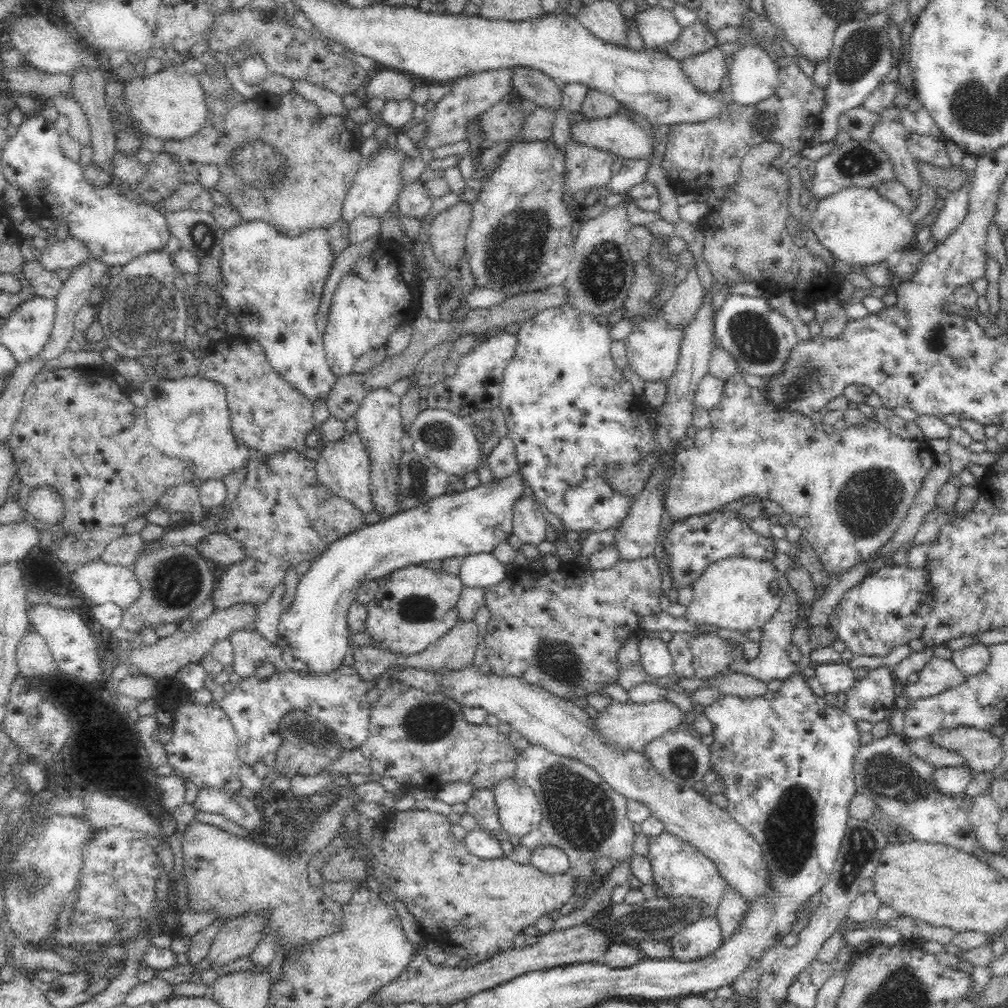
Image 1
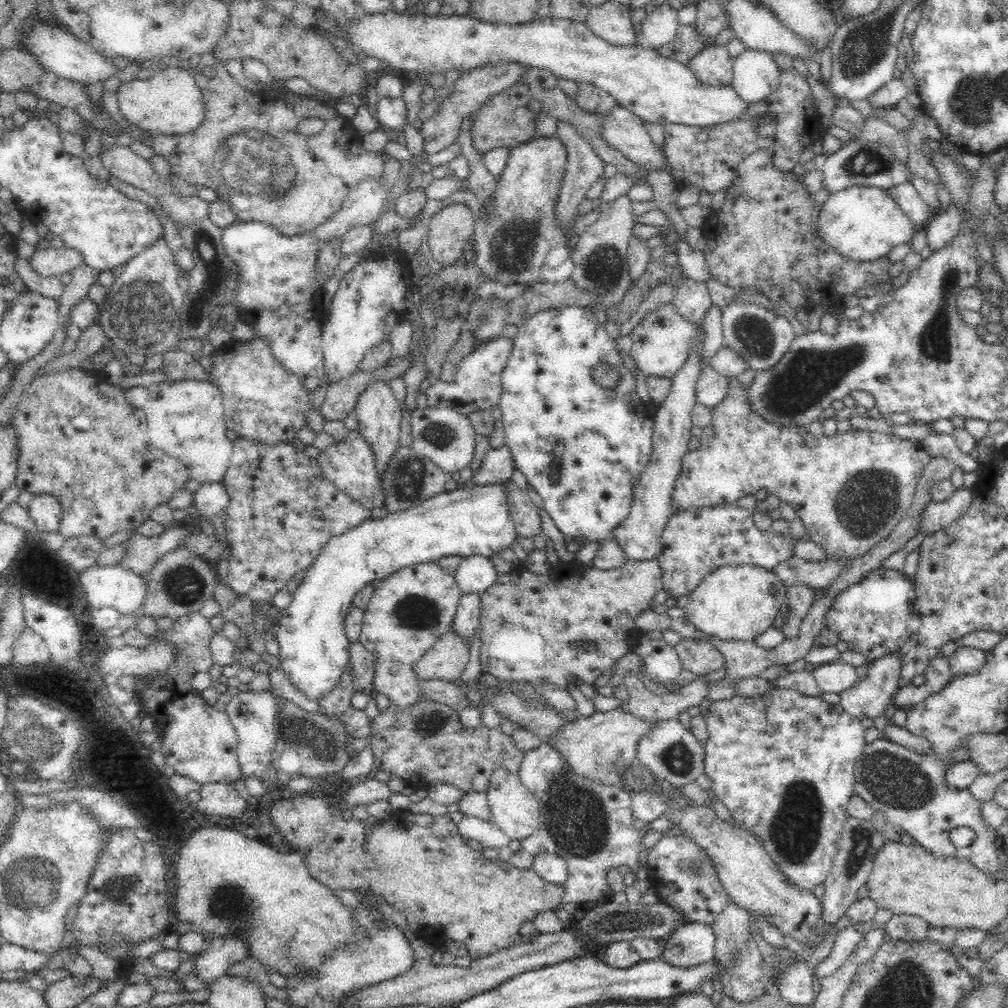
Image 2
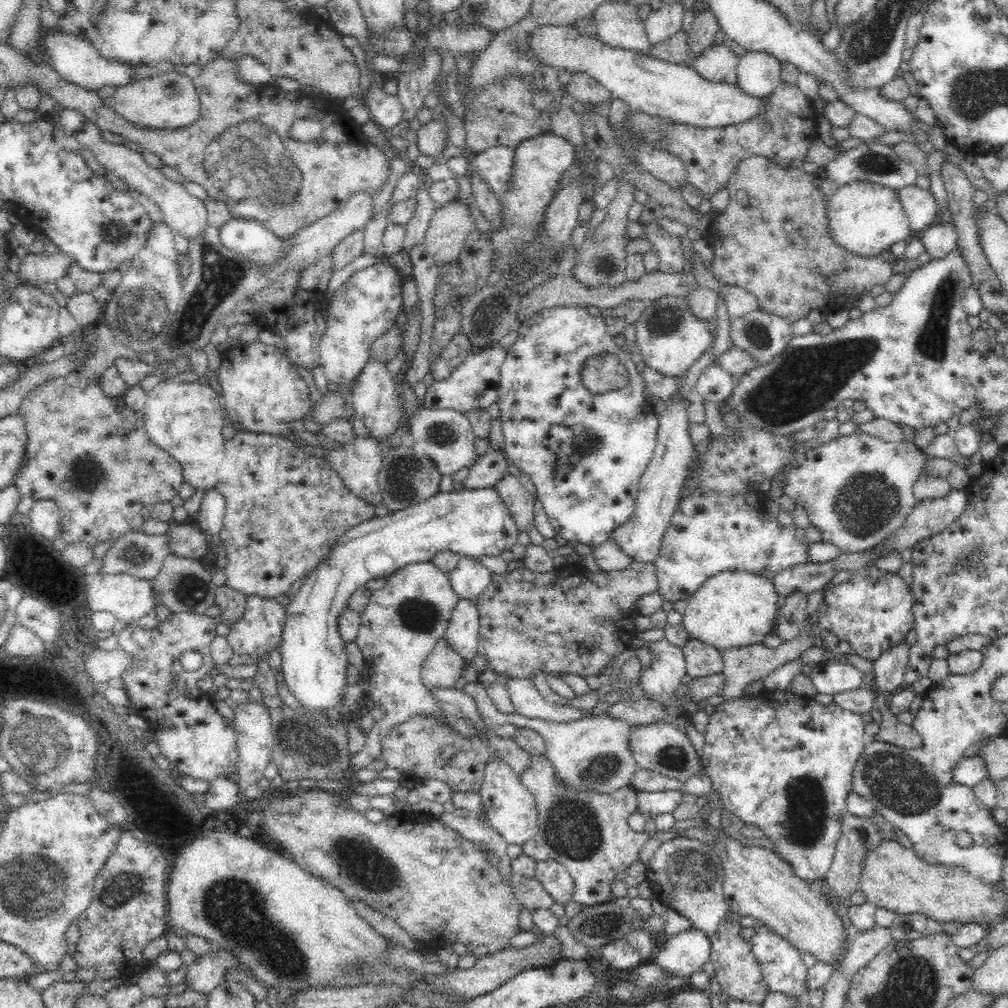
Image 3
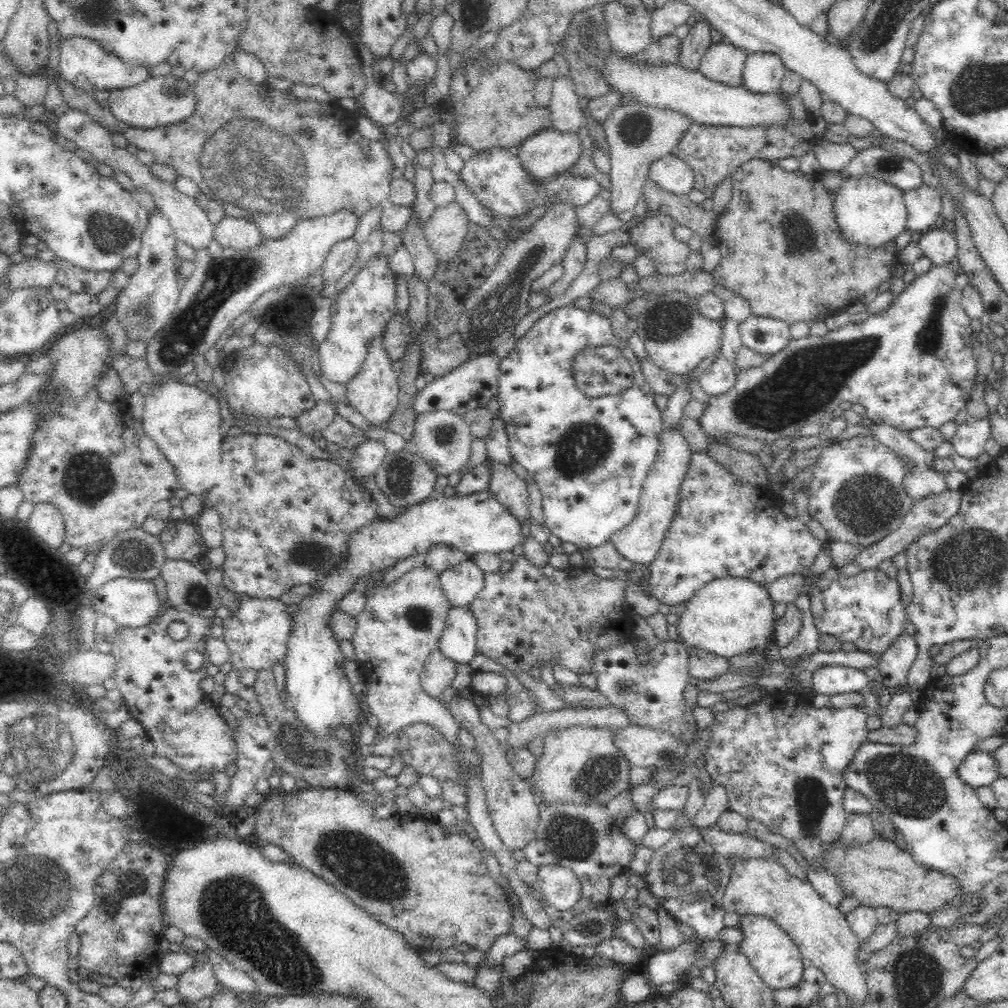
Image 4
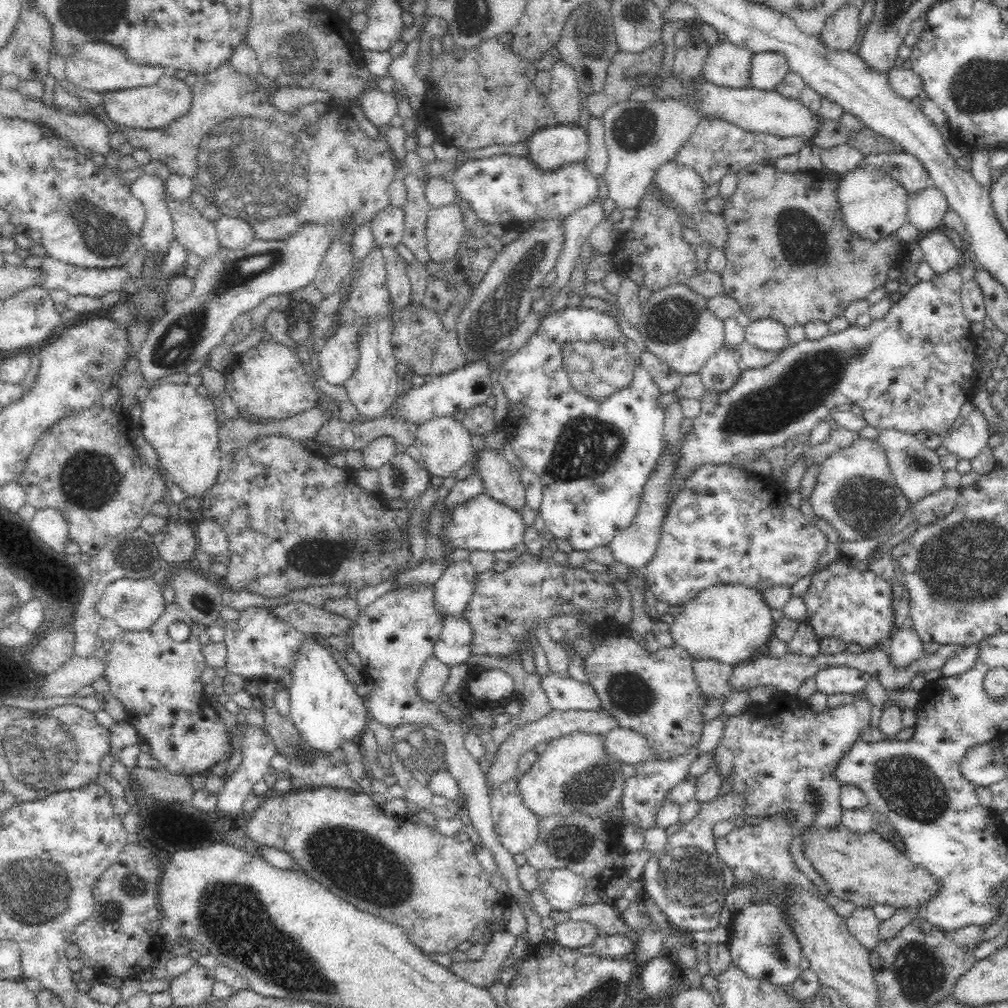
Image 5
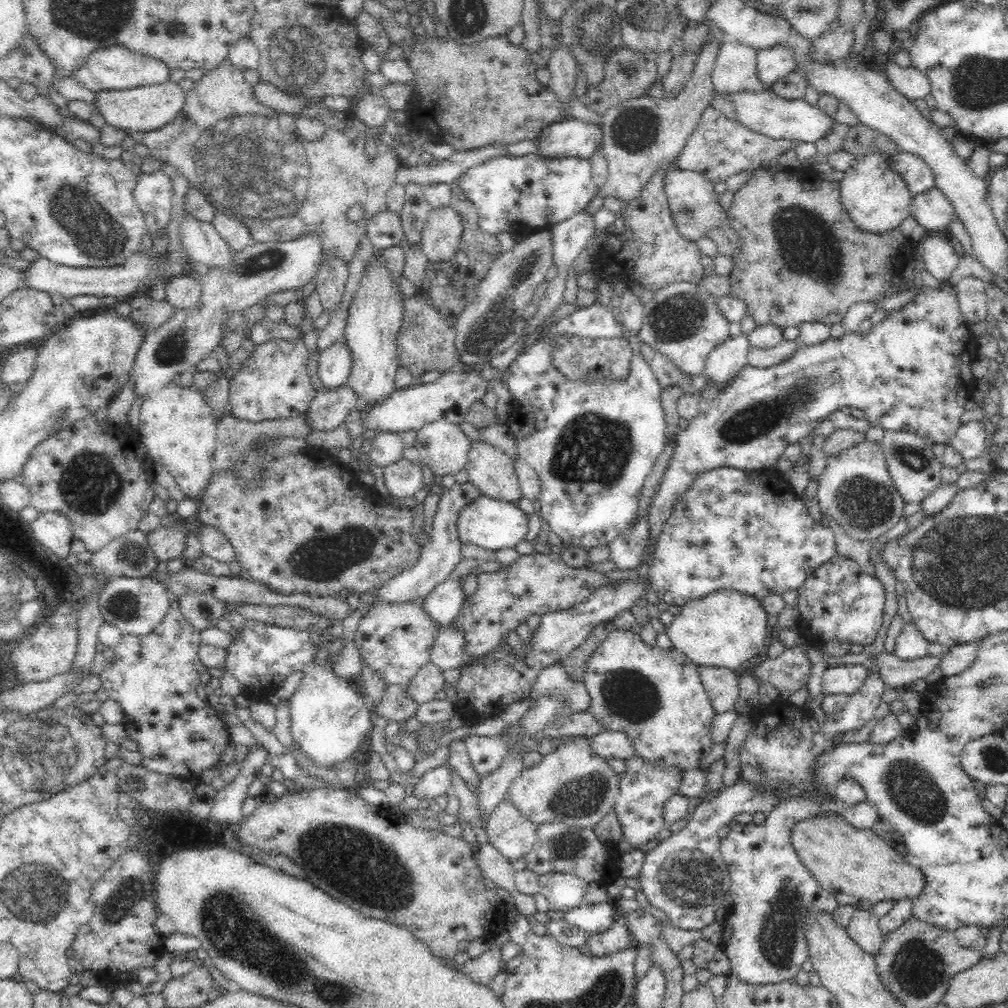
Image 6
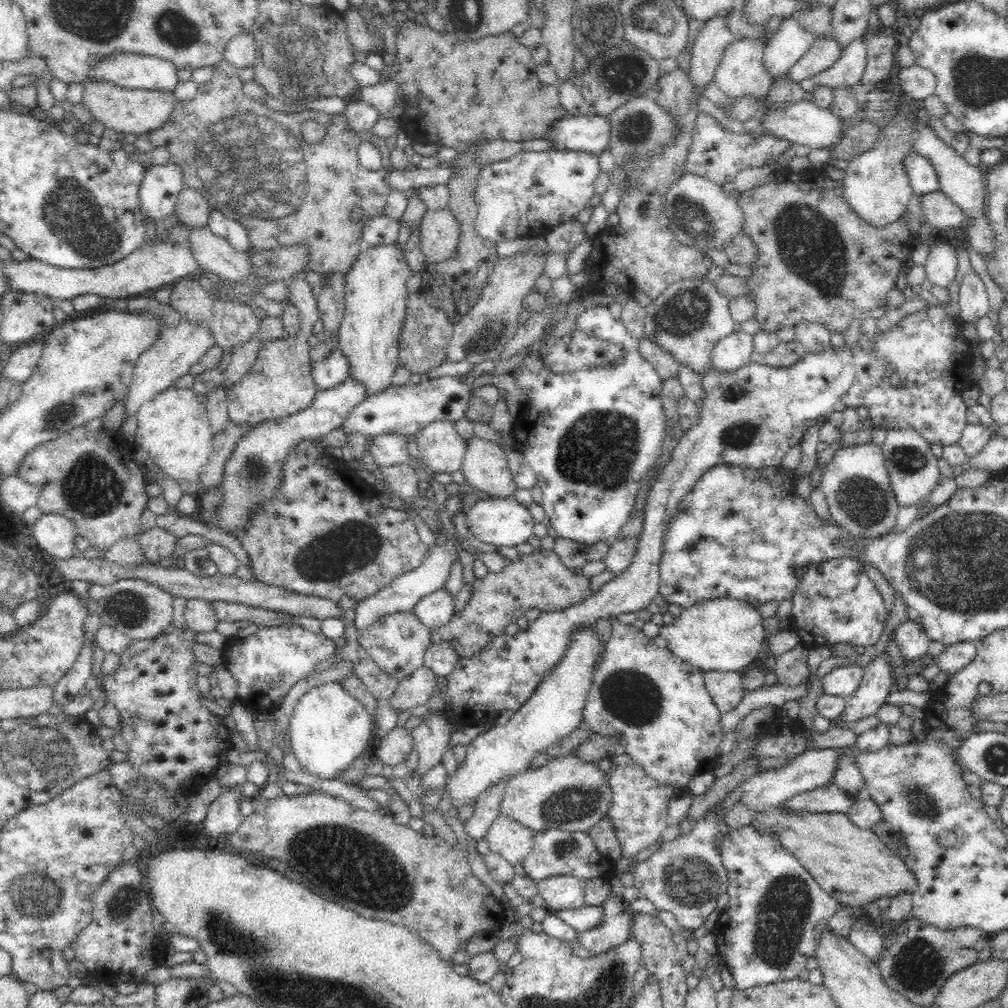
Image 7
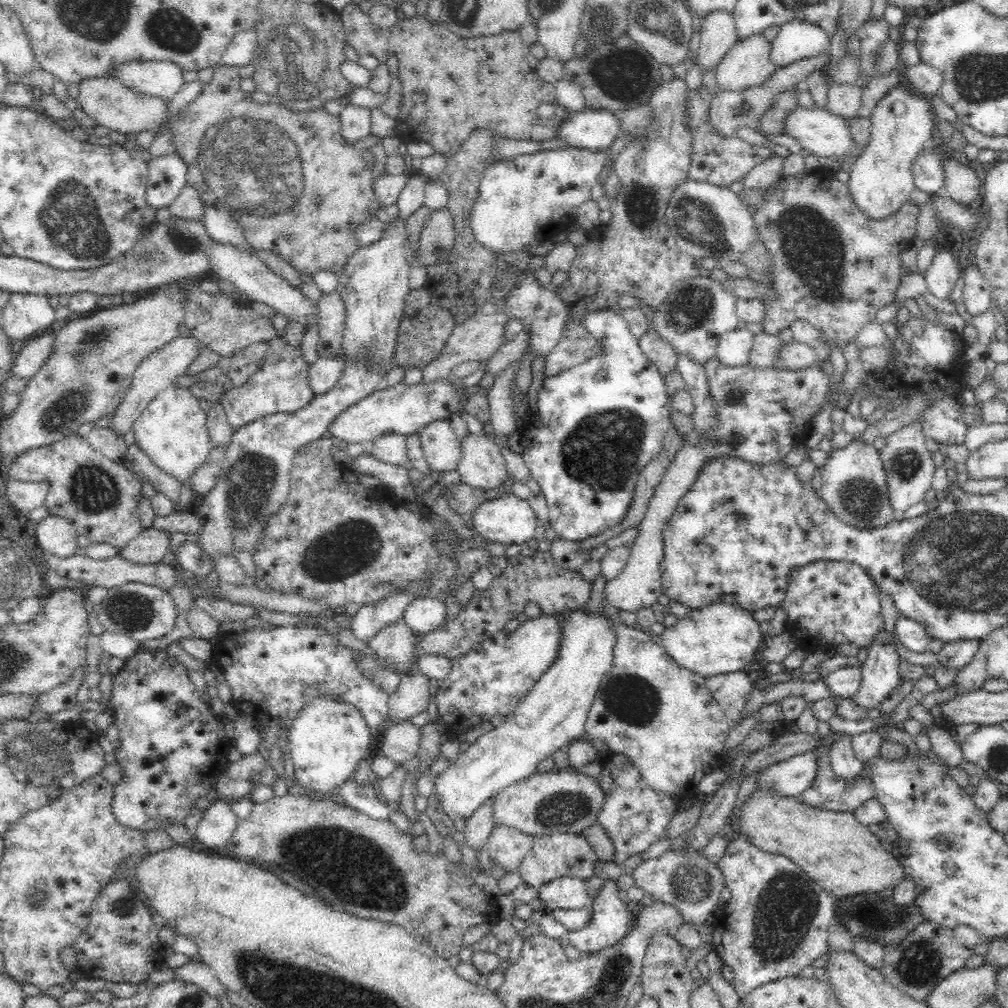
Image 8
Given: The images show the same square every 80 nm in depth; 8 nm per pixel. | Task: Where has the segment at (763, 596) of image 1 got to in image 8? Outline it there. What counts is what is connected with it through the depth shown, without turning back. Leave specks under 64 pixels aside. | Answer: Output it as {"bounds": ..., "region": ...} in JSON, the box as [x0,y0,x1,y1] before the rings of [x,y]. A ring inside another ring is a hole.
{"bounds":[660,603,765,679],"region":[[[712,603],[690,609],[674,626],[666,627],[661,638],[660,644],[678,667],[707,679],[719,674],[747,672],[765,636],[760,632],[759,622],[752,617],[750,611],[738,605]]]}

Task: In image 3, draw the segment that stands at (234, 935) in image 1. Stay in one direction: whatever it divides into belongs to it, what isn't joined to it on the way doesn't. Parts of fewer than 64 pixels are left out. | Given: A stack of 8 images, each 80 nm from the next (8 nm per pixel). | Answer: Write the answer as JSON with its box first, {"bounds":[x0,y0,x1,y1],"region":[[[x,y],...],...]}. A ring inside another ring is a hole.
{"bounds":[184,951,236,995],"region":[[[226,951],[199,956],[184,968],[185,988],[194,994],[207,995],[222,981],[224,969],[236,964],[236,957]]]}

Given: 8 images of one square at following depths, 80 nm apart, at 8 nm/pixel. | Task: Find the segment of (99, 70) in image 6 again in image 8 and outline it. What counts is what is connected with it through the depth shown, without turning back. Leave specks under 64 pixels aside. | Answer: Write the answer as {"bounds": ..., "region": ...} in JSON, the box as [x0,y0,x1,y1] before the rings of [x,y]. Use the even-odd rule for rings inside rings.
{"bounds":[113,61,186,106],"region":[[[130,61],[119,64],[113,76],[130,90],[158,97],[168,106],[186,84],[183,72],[180,66],[170,61]]]}

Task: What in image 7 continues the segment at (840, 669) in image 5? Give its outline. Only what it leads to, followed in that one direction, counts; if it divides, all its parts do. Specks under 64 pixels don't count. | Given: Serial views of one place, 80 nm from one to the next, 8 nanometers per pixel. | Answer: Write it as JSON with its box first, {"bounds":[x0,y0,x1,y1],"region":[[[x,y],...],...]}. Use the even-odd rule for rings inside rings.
{"bounds":[823,664,863,698],"region":[[[842,664],[827,673],[823,679],[823,692],[847,698],[861,684],[863,668],[854,664]]]}

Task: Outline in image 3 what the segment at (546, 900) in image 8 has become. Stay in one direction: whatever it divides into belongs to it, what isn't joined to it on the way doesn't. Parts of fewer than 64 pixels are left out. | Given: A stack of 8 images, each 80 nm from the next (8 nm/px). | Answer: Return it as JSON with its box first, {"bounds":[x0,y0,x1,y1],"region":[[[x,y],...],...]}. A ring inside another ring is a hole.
{"bounds":[535,860,574,907],"region":[[[556,860],[538,862],[535,877],[554,903],[566,907],[574,901],[574,881],[570,872],[560,862]]]}

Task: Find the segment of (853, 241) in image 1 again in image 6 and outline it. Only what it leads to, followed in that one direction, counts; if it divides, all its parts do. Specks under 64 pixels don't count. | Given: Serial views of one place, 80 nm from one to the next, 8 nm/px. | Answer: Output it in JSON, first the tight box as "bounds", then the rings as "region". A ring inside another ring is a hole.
{"bounds":[839,150,913,234],"region":[[[876,150],[872,154],[856,157],[852,166],[844,171],[843,179],[839,182],[842,204],[860,230],[882,234],[890,228],[900,226],[911,214],[913,194],[905,178],[894,170],[891,164],[892,156],[888,150]]]}

